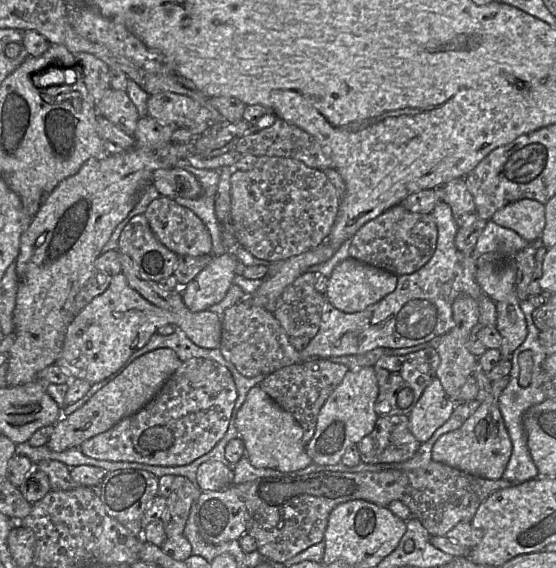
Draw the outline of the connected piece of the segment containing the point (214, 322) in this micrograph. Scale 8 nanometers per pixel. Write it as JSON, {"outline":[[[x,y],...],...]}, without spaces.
{"outline":[[[121,272],[112,278],[107,290],[95,297],[70,323],[56,364],[71,379],[96,384],[119,370],[135,351],[149,342],[160,327],[168,324],[179,327],[200,347],[213,349],[220,346],[220,315],[210,310],[192,312],[187,307],[178,311],[159,308],[132,289]]]}

